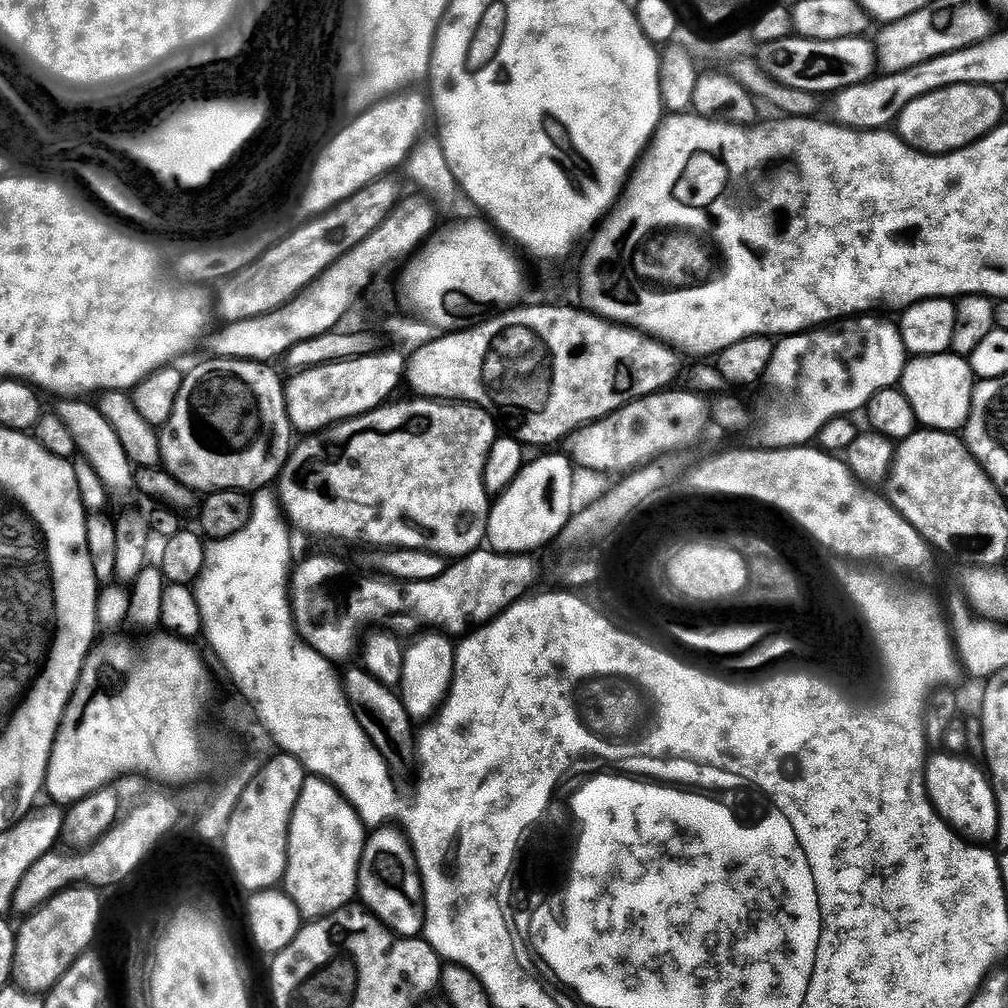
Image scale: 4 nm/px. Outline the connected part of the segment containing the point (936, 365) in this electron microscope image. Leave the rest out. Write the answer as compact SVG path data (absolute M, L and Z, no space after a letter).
M945 354L909 359L904 365L898 387L906 394L906 398L910 398L910 402L914 402L914 410L918 410L916 418L922 418L925 429L938 426L938 432L959 433L967 425L972 409L974 377L971 363L965 357Z

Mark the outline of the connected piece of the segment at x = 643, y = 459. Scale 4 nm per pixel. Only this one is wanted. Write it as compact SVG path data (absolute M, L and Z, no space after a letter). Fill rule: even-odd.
M676 390L644 396L617 412L611 412L606 418L587 424L571 437L571 459L579 467L581 464L592 472L629 474L659 461L659 456L668 456L671 452L680 452L690 447L707 430L708 422L710 426L709 401L693 390L672 391Z

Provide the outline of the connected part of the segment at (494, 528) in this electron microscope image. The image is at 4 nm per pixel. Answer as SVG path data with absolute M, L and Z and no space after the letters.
M567 455L564 456L540 456L537 460L529 459L518 474L518 478L514 478L512 485L495 497L488 514L486 537L491 551L532 554L538 550L535 548L540 548L543 544L550 543L552 539L555 541L559 537L560 532L573 516L572 499L576 496L576 476L572 473L574 464Z

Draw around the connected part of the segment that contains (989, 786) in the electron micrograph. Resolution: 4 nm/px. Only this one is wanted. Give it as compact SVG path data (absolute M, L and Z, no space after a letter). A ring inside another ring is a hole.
M964 754L933 755L926 764L928 777L928 796L932 800L936 811L940 813L945 824L951 824L961 836L972 842L992 842L1000 834L1000 807L996 801L996 790L990 779L989 773L980 768L972 760L967 760Z

